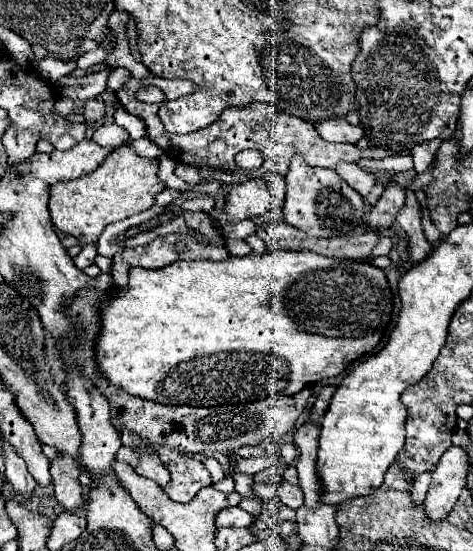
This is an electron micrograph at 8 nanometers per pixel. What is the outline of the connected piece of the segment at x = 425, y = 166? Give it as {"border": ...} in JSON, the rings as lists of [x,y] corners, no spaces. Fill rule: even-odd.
{"border":[[[437,140],[437,142],[425,142],[425,144],[415,146],[415,148],[411,150],[411,156],[413,156],[413,160],[415,160],[415,170],[417,170],[417,174],[429,170],[429,166],[433,164],[433,158],[435,158],[435,152],[437,152],[437,146],[439,146],[439,144],[441,144],[441,140]]]}

